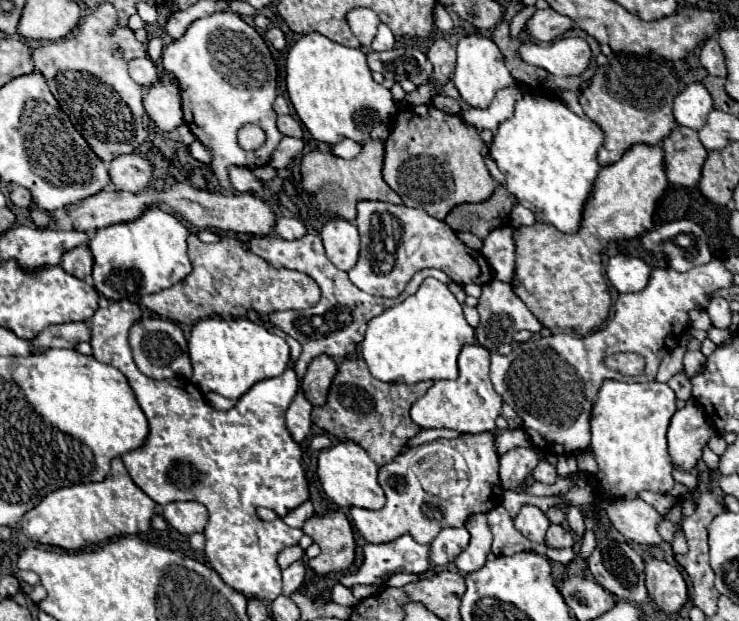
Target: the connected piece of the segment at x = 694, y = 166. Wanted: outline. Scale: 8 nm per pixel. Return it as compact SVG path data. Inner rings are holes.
M678 125L662 141L666 153L668 181L678 187L696 187L702 177L702 165L708 149L698 139L694 129Z

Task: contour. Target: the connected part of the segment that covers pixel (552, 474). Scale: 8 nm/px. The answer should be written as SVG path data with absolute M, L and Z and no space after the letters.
M540 461L540 465L532 471L532 477L536 479L536 481L540 481L540 483L544 483L544 485L552 485L552 483L556 483L556 467L554 465L550 465L550 463L546 463L546 461Z

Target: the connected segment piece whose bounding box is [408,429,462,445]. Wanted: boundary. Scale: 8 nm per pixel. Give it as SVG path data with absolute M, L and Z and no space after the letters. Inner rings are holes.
M426 429L422 433L418 433L416 437L412 437L412 441L408 441L408 445L422 445L422 443L430 443L436 439L458 439L462 433L454 431L454 429Z

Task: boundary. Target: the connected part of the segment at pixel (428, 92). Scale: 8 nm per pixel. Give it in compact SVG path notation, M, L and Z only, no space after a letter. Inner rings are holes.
M422 85L414 93L408 93L406 95L406 101L412 103L412 105L422 105L422 103L430 103L432 97L434 97L432 95L432 87L430 85Z

